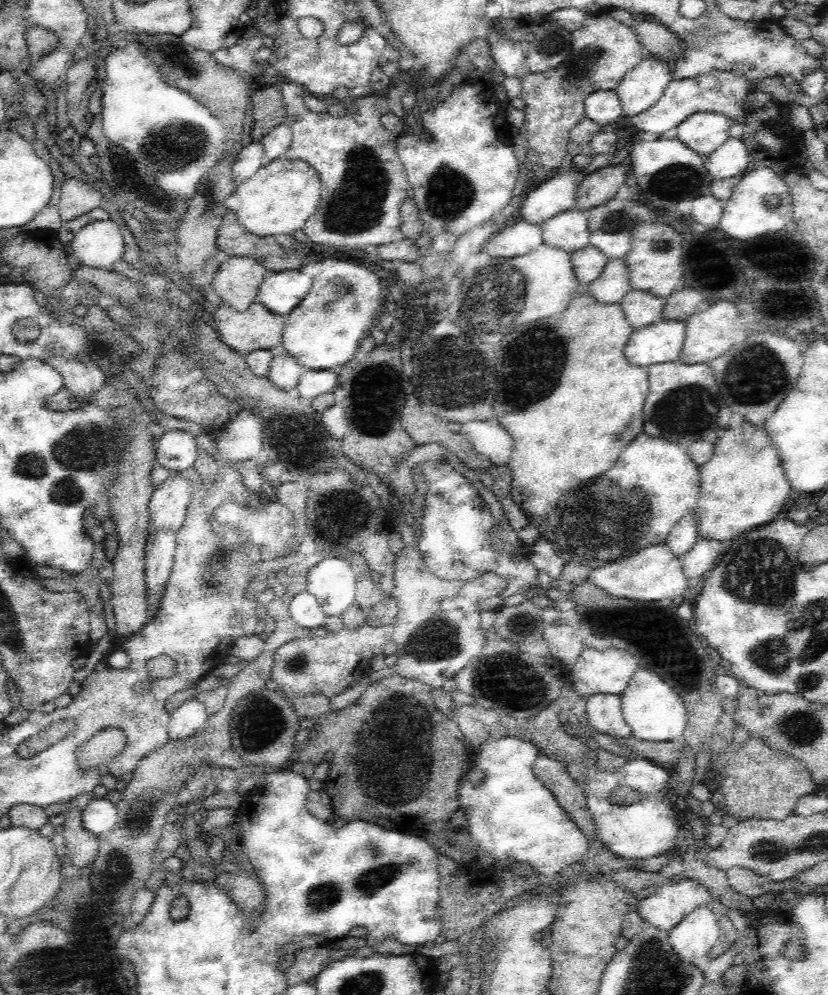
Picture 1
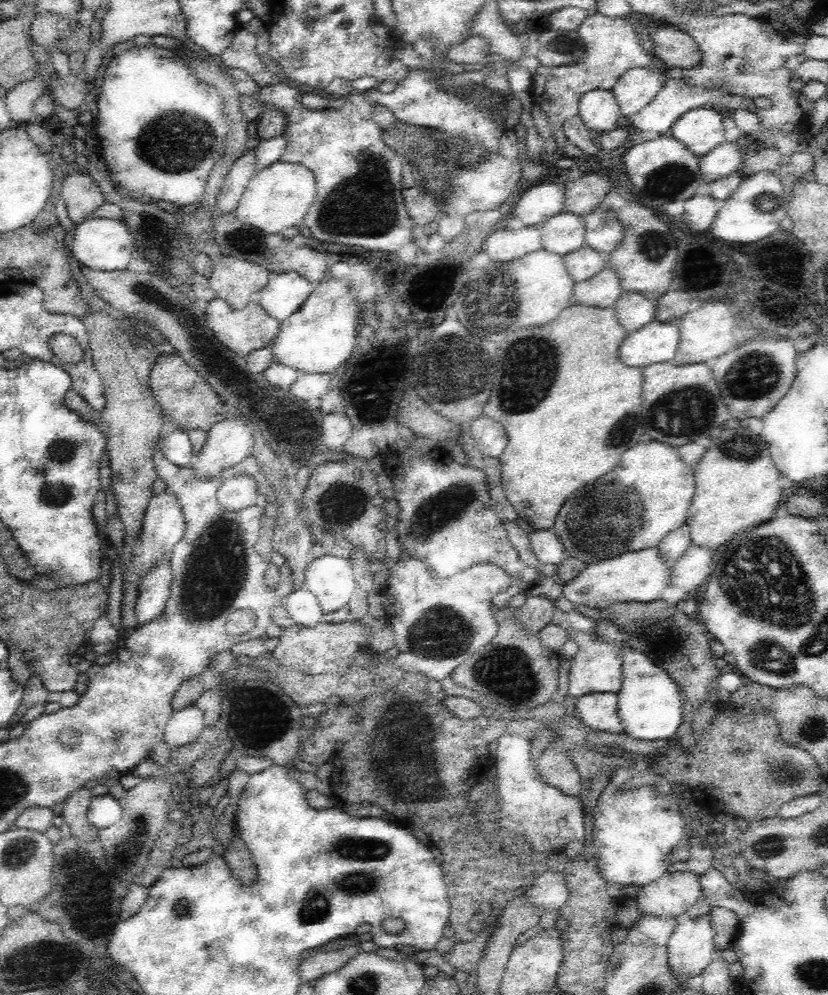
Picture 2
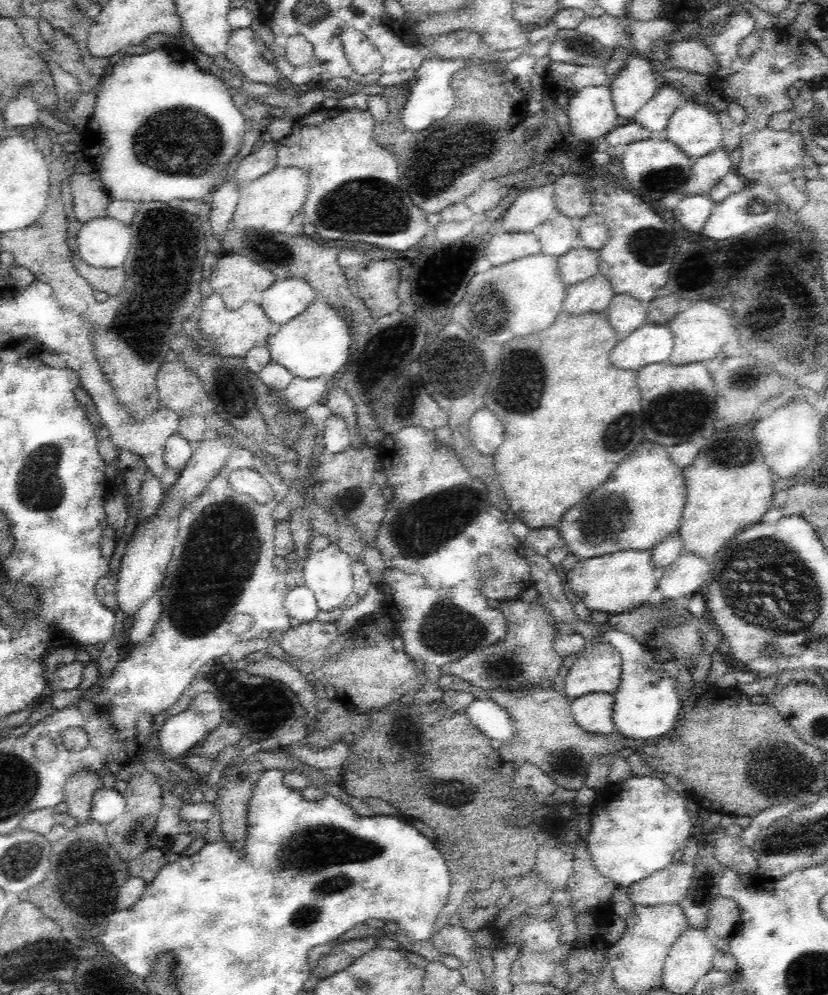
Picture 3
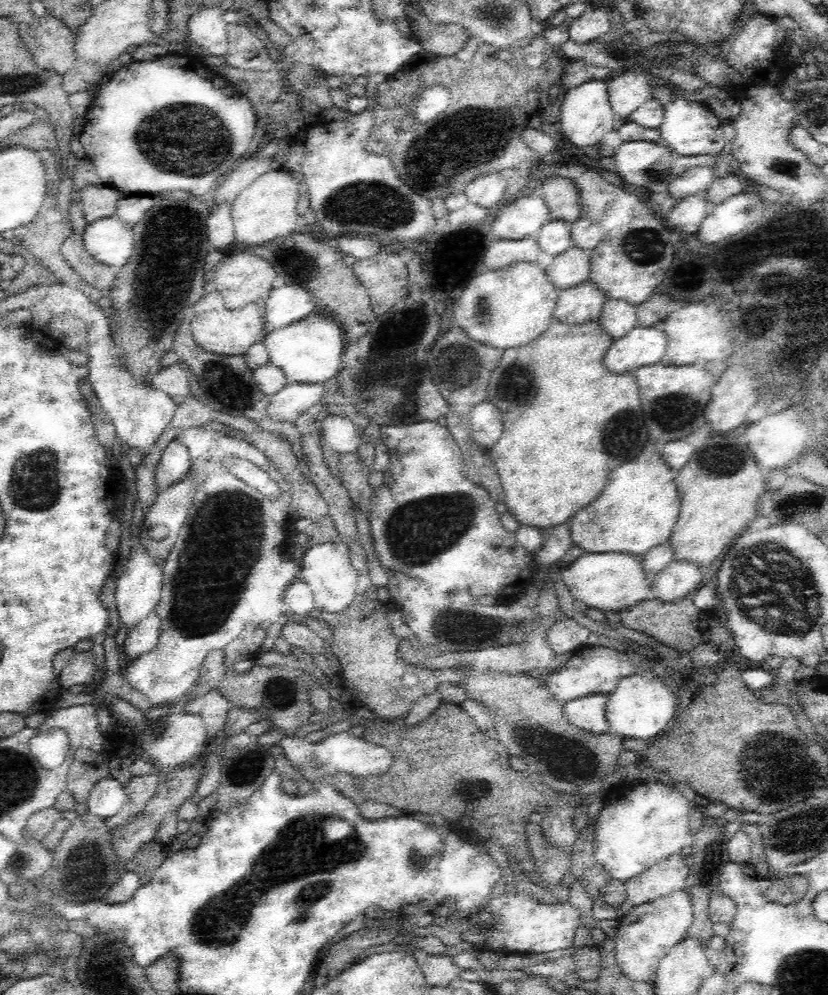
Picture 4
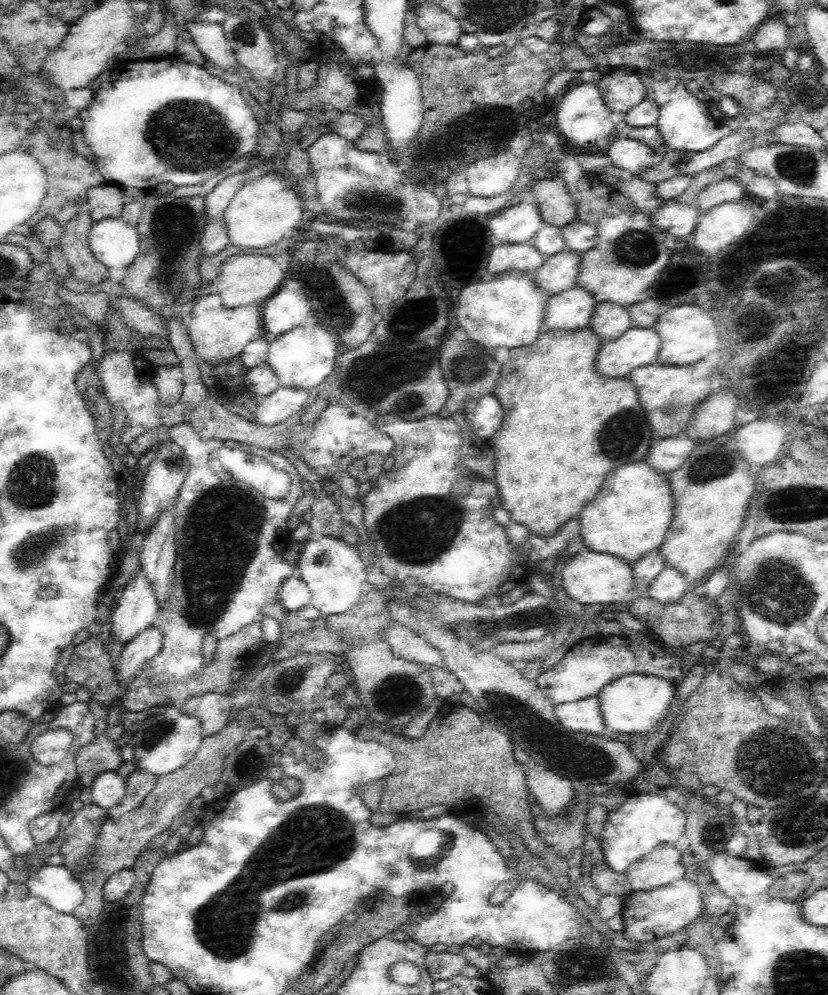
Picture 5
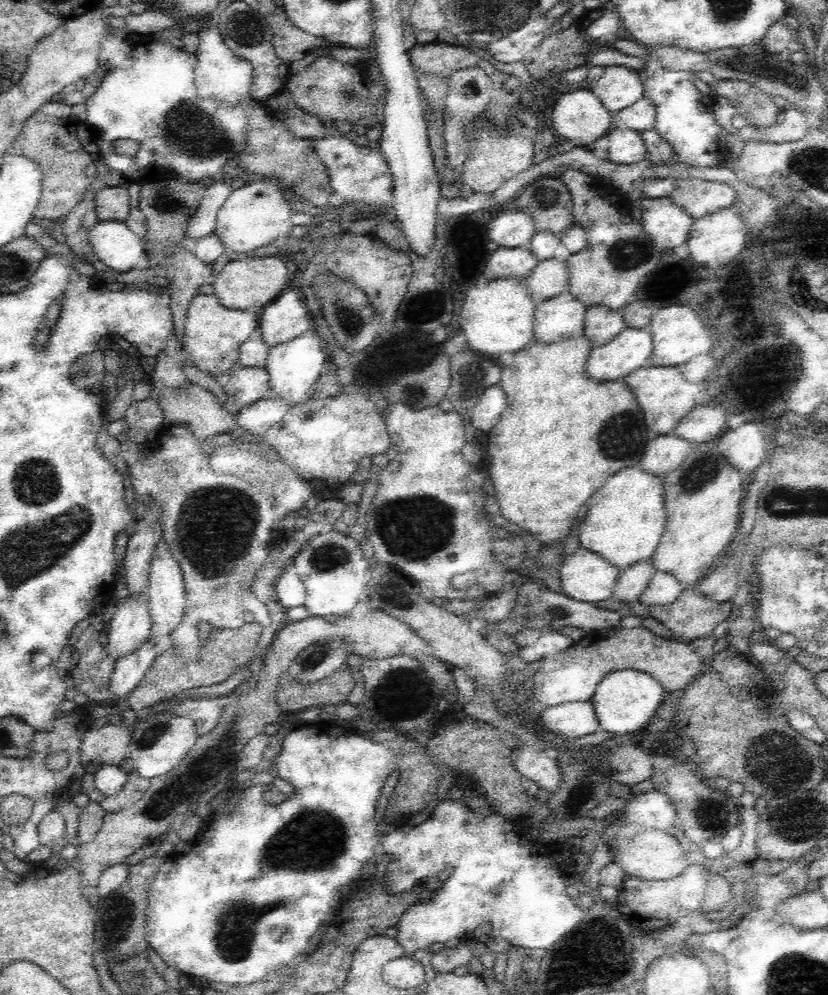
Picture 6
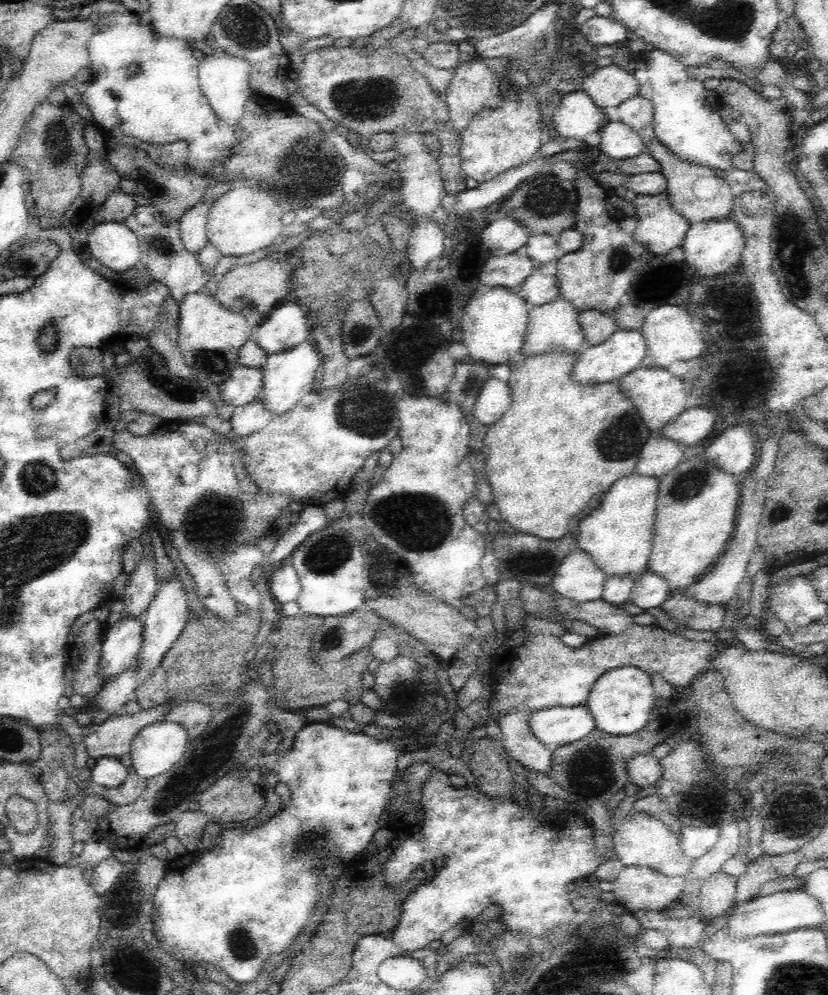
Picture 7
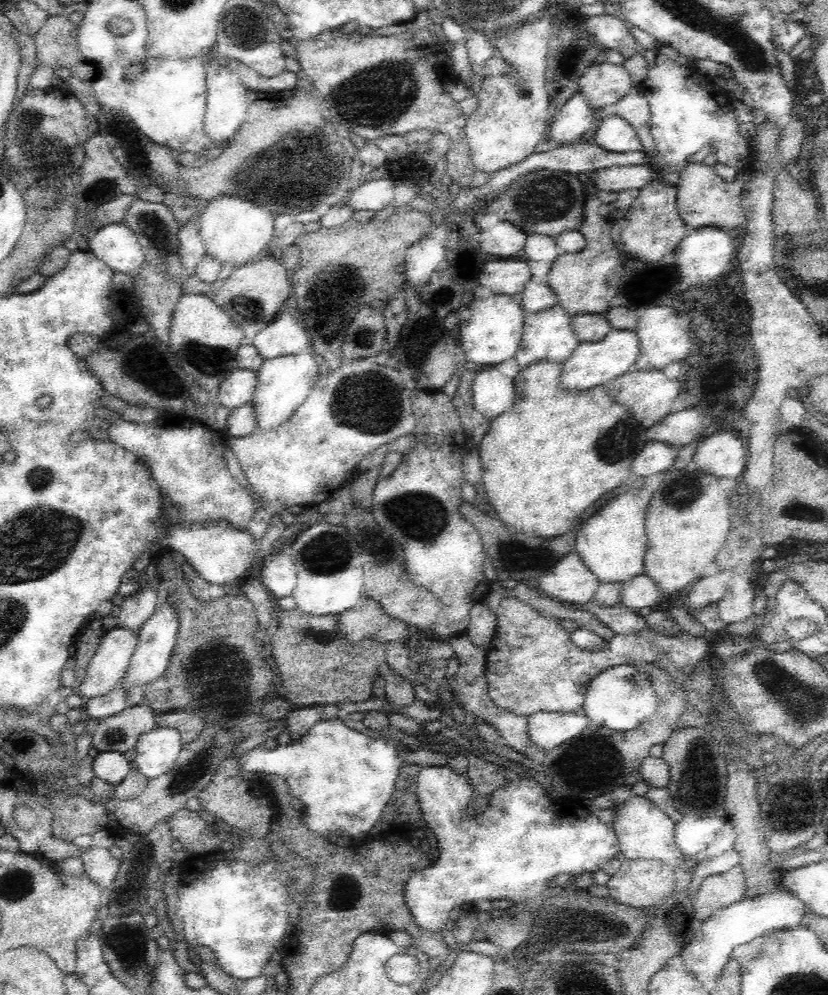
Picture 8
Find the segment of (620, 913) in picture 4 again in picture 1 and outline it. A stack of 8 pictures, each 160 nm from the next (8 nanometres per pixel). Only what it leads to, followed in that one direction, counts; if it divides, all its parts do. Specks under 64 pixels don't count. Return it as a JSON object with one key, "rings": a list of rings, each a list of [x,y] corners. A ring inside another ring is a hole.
{"rings":[[[684,877],[678,878],[678,882],[665,885],[662,883],[662,886],[659,885],[657,889],[654,887],[654,893],[639,900],[637,911],[645,922],[669,933],[669,931],[674,928],[674,926],[677,926],[692,910],[702,905],[710,907],[718,916],[726,914],[727,908],[711,895],[708,887],[702,886],[697,880]]]}

